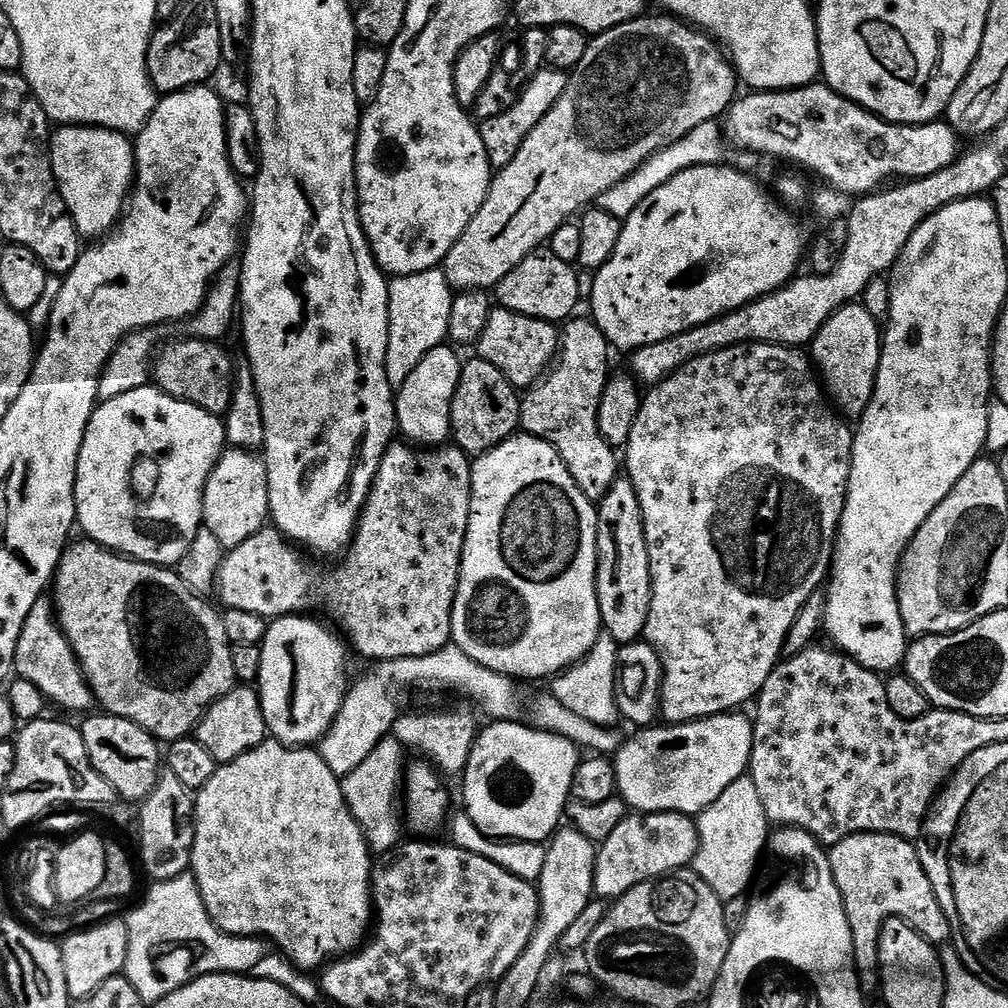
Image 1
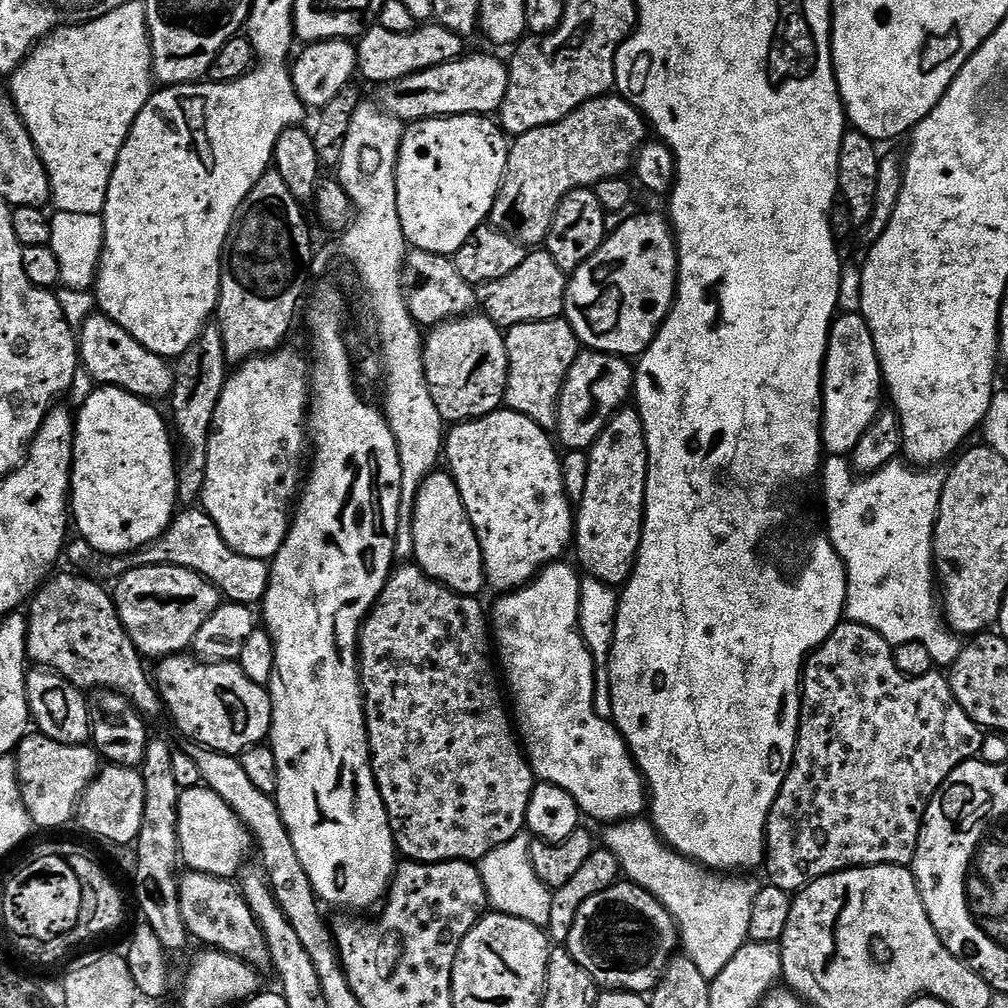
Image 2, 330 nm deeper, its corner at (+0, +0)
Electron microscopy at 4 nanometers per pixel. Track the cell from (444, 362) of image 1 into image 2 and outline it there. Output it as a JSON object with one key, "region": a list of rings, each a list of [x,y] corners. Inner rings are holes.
{"region":[[[434,470],[427,476],[416,495],[414,526],[412,527],[412,533],[414,534],[414,560],[431,580],[437,580],[438,583],[445,584],[452,592],[458,592],[461,596],[479,597],[481,595],[480,591],[485,591],[486,588],[484,555],[480,549],[474,526],[468,517],[468,511],[464,508],[456,480],[447,471],[440,471]]]}

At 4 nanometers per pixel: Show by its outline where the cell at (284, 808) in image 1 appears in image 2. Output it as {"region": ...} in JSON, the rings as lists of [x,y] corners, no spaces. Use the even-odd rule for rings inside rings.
{"region":[[[207,786],[185,788],[181,791],[178,805],[178,838],[183,863],[188,864],[187,867],[191,871],[225,878],[235,877],[241,871],[245,863],[244,855],[254,848],[252,833],[236,816],[234,809],[222,802],[222,798],[218,798],[218,794],[211,792]]]}

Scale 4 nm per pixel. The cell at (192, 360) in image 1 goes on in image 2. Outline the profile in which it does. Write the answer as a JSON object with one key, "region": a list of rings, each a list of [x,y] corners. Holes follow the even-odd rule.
{"region":[[[95,314],[78,328],[78,360],[100,386],[121,388],[131,396],[139,396],[149,402],[171,397],[172,387],[176,381],[173,365],[165,357],[146,350],[122,326],[118,326],[110,317]]]}

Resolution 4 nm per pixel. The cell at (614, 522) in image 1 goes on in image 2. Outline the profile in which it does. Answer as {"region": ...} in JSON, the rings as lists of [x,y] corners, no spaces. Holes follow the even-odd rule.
{"region":[[[625,406],[613,416],[602,434],[587,449],[590,470],[586,474],[586,494],[578,502],[574,516],[574,552],[580,555],[579,567],[587,575],[604,584],[623,586],[632,576],[632,567],[640,553],[640,539],[644,533],[644,491],[648,481],[648,447],[644,423],[635,407]]]}

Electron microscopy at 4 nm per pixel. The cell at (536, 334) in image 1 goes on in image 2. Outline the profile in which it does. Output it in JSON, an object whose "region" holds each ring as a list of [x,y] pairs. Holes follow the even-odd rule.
{"region":[[[409,251],[402,270],[404,297],[410,306],[410,314],[421,329],[431,330],[446,320],[475,313],[478,308],[477,289],[458,274],[455,259],[433,252]]]}

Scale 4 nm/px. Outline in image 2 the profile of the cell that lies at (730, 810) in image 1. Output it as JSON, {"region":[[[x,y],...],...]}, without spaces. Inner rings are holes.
{"region":[[[647,819],[621,820],[609,828],[612,829],[605,834],[602,844],[618,858],[621,873],[662,902],[676,923],[683,955],[698,966],[702,978],[710,982],[718,978],[734,954],[749,942],[750,906],[754,906],[761,885],[743,880],[740,874],[721,874],[681,856],[676,849],[665,844]]]}

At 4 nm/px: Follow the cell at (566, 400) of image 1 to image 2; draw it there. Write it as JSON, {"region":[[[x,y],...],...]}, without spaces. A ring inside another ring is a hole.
{"region":[[[567,319],[526,322],[507,329],[504,341],[508,355],[508,381],[504,404],[507,411],[530,418],[538,427],[555,429],[562,386],[582,351],[580,339]]]}

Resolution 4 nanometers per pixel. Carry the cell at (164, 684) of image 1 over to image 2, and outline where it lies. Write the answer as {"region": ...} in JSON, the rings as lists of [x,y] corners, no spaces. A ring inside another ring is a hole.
{"region":[[[192,654],[165,656],[154,668],[154,683],[159,692],[163,707],[172,715],[174,723],[180,727],[189,741],[205,744],[219,752],[229,752],[239,757],[241,752],[256,744],[263,744],[272,731],[272,697],[269,689],[262,684],[250,682],[236,662],[205,662]]]}

